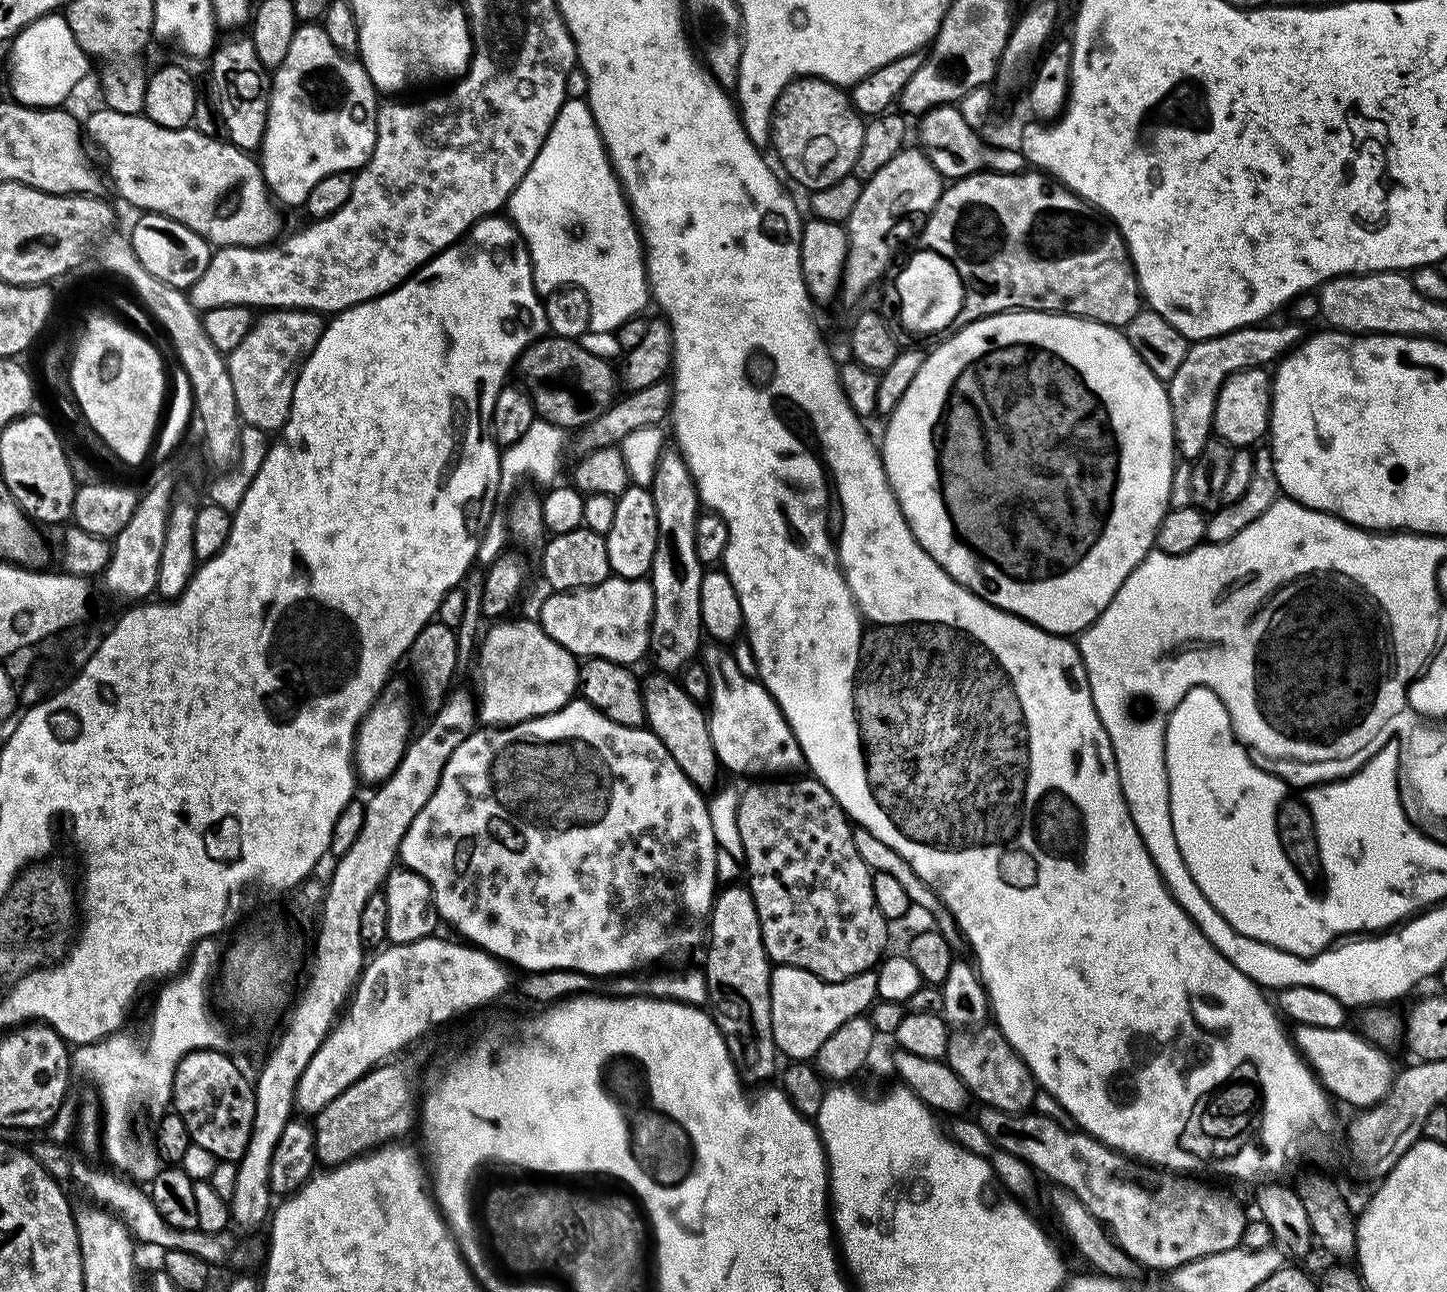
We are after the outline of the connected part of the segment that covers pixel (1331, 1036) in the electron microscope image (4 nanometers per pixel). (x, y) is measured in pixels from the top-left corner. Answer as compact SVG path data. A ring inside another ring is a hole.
M1296 1024L1294 1030L1294 1043L1300 1055L1310 1065L1316 1079L1335 1099L1337 1096L1338 1099L1353 1104L1356 1110L1363 1110L1376 1104L1392 1087L1394 1068L1388 1065L1388 1060L1384 1057L1387 1055L1365 1040L1363 1035L1355 1031L1348 1032L1347 1027L1319 1028Z

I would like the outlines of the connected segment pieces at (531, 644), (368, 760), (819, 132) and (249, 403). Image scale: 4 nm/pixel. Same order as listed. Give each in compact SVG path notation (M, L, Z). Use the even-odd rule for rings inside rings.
M501 619L488 633L483 633L478 644L474 668L480 671L480 696L478 692L478 716L488 726L520 724L533 716L545 716L556 712L578 692L578 660L566 651L554 638L550 638L539 626L528 628L524 620Z
M393 678L388 681L385 689L381 692L379 698L372 703L363 720L360 722L359 728L356 730L356 750L354 753L354 767L356 775L361 781L364 780L371 786L379 785L394 774L394 770L400 764L400 760L404 757L404 751L408 749L412 732L412 704L408 701L408 688L399 678Z
M796 78L785 83L772 106L770 144L776 147L785 170L802 187L825 188L852 175L858 150L862 150L864 125L861 113L843 87L823 78Z
M277 308L255 317L246 338L242 338L242 342L238 342L238 346L234 346L234 350L226 356L228 374L234 388L234 401L237 403L239 417L245 425L261 428L267 434L279 433L288 421L292 409L294 381L300 371L300 365L314 350L325 327L325 317L306 308Z

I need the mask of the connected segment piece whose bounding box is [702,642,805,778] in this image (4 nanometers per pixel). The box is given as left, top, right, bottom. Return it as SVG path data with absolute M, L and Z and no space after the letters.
M705 643L702 648L702 663L711 680L711 697L706 708L706 715L710 742L716 751L717 761L740 776L752 776L748 778L780 778L785 774L799 773L796 771L805 767L802 750L782 710L776 705L776 699L764 689L759 679L742 674L742 670L738 670L738 662L723 643Z

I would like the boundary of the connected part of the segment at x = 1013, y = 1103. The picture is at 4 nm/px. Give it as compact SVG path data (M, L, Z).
M981 1026L953 1031L948 1038L946 1062L967 1086L969 1093L981 1100L981 1105L1013 1114L1024 1114L1031 1109L1028 1107L1038 1093L1038 1085L1024 1064L1024 1059L1008 1045L999 1028Z

